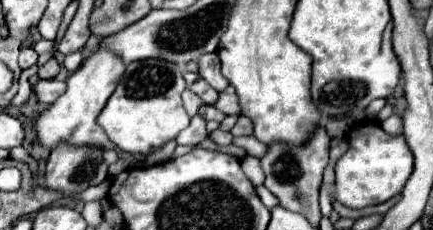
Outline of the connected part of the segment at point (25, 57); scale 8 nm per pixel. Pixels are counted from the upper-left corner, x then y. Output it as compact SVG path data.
M23 47L21 53L19 53L19 67L27 69L27 67L31 67L35 63L37 63L37 53L33 51L33 47Z

